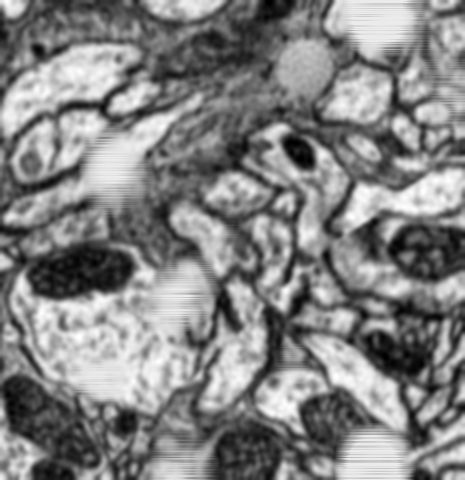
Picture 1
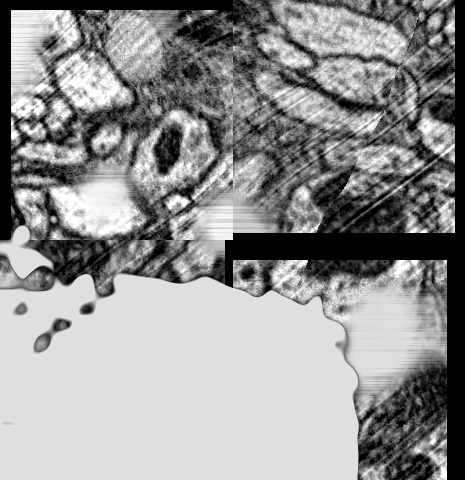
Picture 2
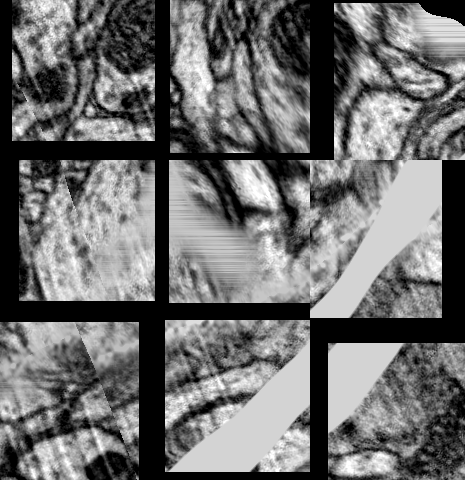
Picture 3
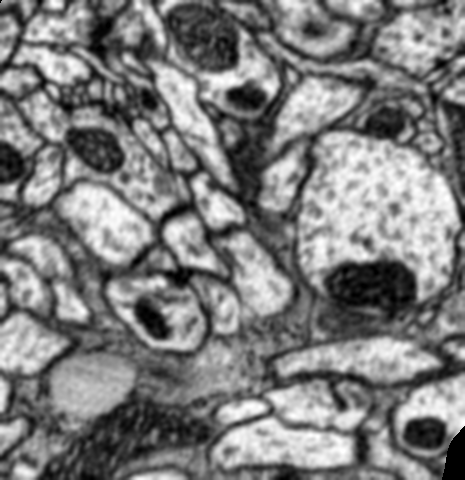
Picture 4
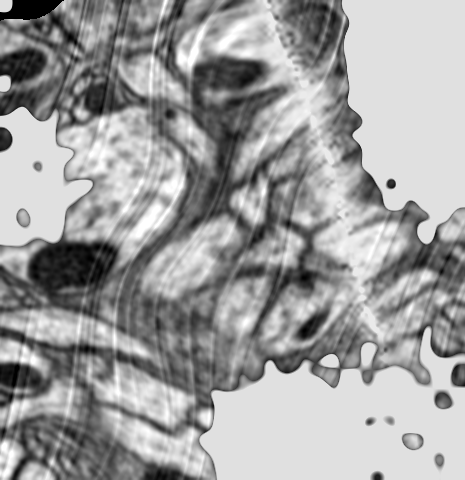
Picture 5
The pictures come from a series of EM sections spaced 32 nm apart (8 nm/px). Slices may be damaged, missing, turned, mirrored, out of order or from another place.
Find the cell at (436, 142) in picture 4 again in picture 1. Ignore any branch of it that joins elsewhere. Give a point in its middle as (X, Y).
(87, 406)

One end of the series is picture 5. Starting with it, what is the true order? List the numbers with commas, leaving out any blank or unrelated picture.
5, 4, 3, 2, 1

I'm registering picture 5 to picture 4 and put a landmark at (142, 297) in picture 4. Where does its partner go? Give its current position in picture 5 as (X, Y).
(330, 296)

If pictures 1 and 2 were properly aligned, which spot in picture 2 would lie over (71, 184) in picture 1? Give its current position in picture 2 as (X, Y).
(355, 114)

